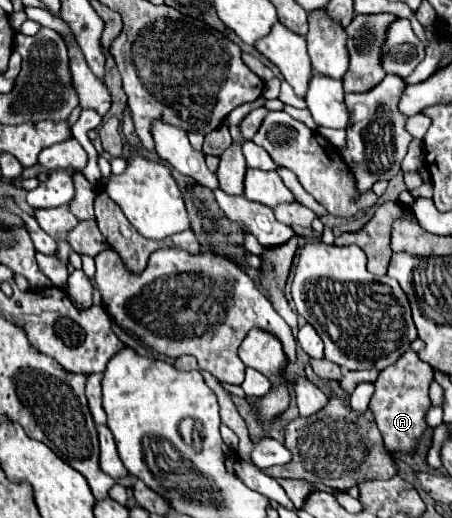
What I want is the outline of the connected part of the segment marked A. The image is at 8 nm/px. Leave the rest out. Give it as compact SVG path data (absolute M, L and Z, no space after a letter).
M405 351L391 367L383 369L375 381L375 395L369 403L369 409L375 415L377 427L383 435L383 441L389 451L411 451L423 431L427 429L425 413L431 405L429 385L433 381L433 367L419 359L415 351Z

